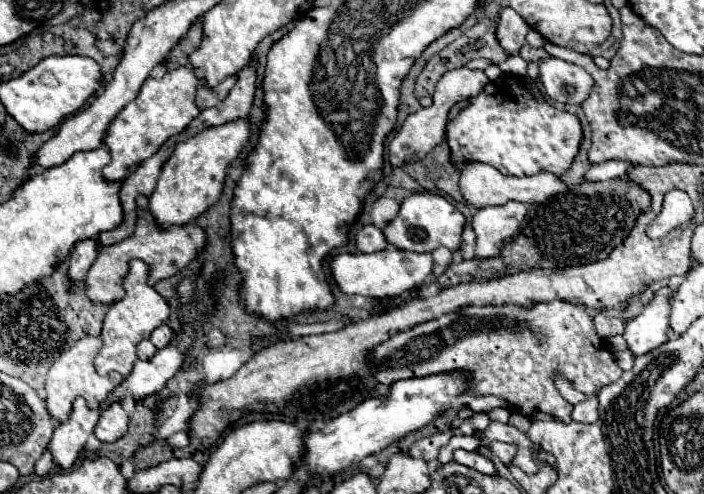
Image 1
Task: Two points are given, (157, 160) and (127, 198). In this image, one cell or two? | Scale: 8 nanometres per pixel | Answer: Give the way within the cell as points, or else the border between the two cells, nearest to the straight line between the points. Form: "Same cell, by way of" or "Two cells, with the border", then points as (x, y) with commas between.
Same cell, by way of (131, 188)

